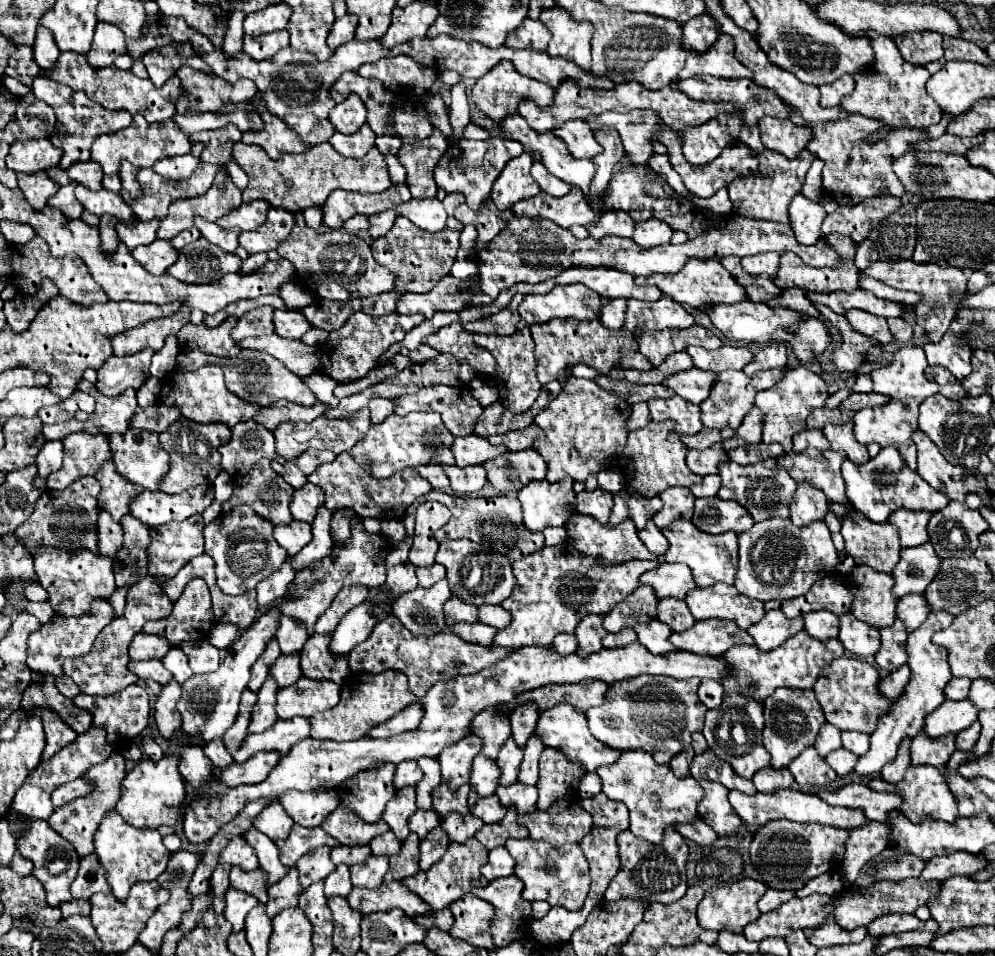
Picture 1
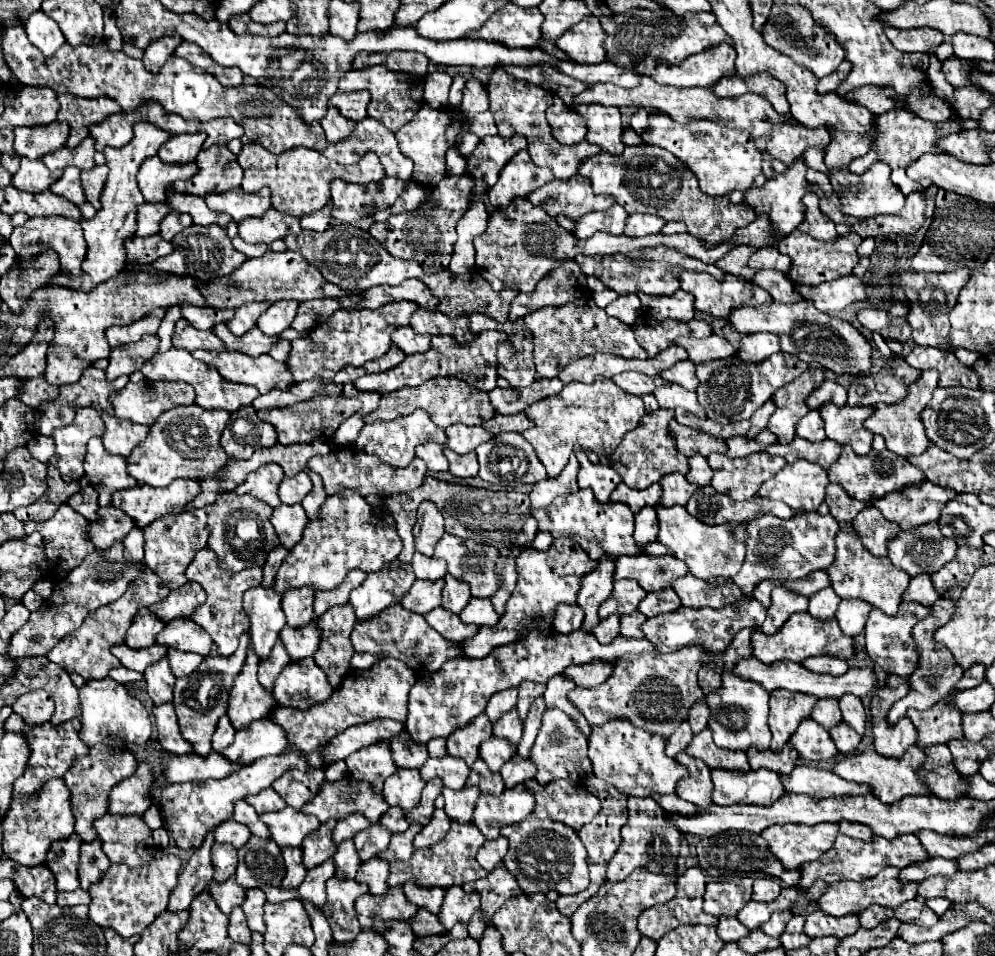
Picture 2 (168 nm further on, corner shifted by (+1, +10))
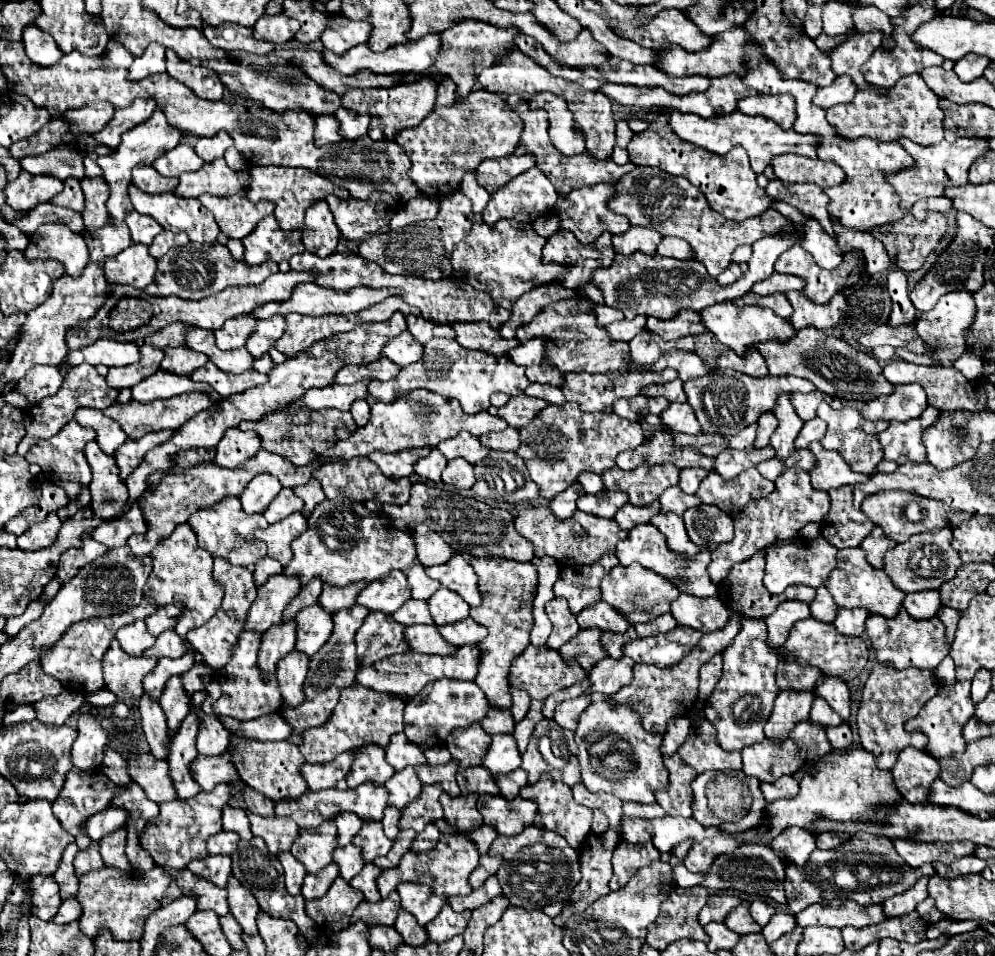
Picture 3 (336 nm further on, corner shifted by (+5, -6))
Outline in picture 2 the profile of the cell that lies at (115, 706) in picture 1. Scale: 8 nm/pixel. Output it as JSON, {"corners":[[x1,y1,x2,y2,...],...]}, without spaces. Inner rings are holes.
{"corners":[[111,678,91,680,87,686,79,688,81,700,81,740,87,746,109,744,127,748,131,744,143,746,151,738,151,720,145,706,123,686]]}

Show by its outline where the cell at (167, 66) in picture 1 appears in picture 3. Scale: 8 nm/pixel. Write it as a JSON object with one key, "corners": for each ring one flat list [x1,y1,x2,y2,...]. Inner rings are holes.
{"corners":[[149,44,145,54,131,64,129,80,143,80,145,76,159,72,165,72,165,48,161,48,161,44]]}

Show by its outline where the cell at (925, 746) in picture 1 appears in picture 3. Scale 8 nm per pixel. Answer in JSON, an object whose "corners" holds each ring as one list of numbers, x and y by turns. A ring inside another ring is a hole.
{"corners":[[955,682,951,686,941,686,939,692,921,708,921,712,905,724,907,730,919,730,929,738,925,750,931,756,943,758,965,750,967,744,963,740,961,730,965,722,973,716,973,708,975,708,975,704,969,700,969,688,971,688,971,682]]}

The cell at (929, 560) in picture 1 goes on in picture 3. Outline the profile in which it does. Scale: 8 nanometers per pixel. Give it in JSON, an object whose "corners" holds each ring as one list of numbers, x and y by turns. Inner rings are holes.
{"corners":[[937,530,925,532,921,536,911,536,907,542,897,544,885,554,883,570,891,578,891,582,901,588,903,592,917,592,917,590,937,590,941,584,955,576,955,570,961,566,957,552,953,552,949,544,951,530]]}

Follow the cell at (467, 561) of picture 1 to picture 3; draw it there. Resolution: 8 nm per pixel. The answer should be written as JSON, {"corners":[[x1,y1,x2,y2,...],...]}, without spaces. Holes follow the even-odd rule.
{"corners":[[453,554,449,562,433,566,433,568,425,568,425,570,427,570,427,576,439,580,443,586,457,592,473,608,481,604,477,574,473,572,471,564,461,554]]}

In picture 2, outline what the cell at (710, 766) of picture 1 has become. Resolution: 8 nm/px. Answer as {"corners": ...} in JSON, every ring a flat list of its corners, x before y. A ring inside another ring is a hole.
{"corners":[[709,728,701,730,699,734,693,734,693,740,685,752,693,758,703,760,709,768,727,768,727,770,745,770,745,772,749,770,747,754,745,752,729,752,725,748,719,748,713,742]]}

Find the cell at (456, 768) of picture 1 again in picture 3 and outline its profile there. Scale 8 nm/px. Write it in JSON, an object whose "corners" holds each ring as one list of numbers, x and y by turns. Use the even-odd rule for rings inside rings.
{"corners":[[471,724,469,728,457,728,457,732,449,734,445,740,447,750,459,762,461,770,469,766,479,766,489,744,491,736,485,734,481,724]]}

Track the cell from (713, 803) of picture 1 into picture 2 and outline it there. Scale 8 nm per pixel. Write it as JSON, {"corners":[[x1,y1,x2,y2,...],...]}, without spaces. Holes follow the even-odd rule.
{"corners":[[679,752,675,756,679,764,683,764,689,770,689,776,677,784,677,796,695,804,695,806,711,806,711,792,713,792,713,782,711,782,711,770,707,764,701,760,689,756,687,752]]}

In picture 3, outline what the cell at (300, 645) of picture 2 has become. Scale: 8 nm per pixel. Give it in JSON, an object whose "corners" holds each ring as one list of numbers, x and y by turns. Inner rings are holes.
{"corners":[[315,604,315,606,303,608,295,616,295,622,297,622,295,650,313,658,317,654,317,650,327,642,331,630,333,630,333,620,331,620,329,612,321,612,321,608,317,608,317,604]]}

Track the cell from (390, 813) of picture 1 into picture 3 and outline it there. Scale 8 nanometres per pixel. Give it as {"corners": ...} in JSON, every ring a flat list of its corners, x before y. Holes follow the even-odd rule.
{"corners":[[405,768,405,770,395,772,385,782,385,788,389,792,387,804,397,808,397,810,403,810,407,804,411,804,413,800,419,798,419,794,423,790,423,784,419,782,419,778,415,774,415,768]]}

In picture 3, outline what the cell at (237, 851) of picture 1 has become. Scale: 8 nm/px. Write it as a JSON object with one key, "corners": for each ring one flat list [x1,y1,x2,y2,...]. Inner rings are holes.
{"corners":[[219,832,217,836,211,836,207,840,207,850,209,854,233,854,237,850,239,836,237,832]]}

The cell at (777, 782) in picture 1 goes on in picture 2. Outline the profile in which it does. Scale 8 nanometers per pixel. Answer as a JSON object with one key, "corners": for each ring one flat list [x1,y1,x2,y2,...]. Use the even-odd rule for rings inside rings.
{"corners":[[785,744,785,748,781,752,773,752,773,750,757,752,757,748,749,748,747,756,749,756,749,766,753,770,767,768,777,774,789,774,799,760,799,756,797,756,797,752,793,752,791,744]]}

